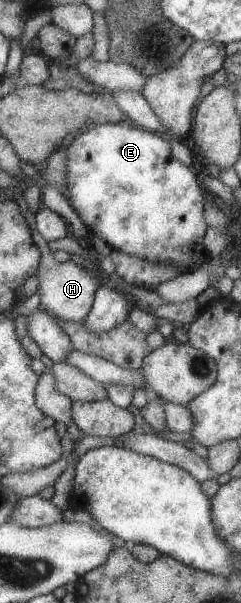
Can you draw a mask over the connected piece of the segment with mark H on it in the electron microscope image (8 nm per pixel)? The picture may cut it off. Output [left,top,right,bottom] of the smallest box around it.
[33,231,98,323]

